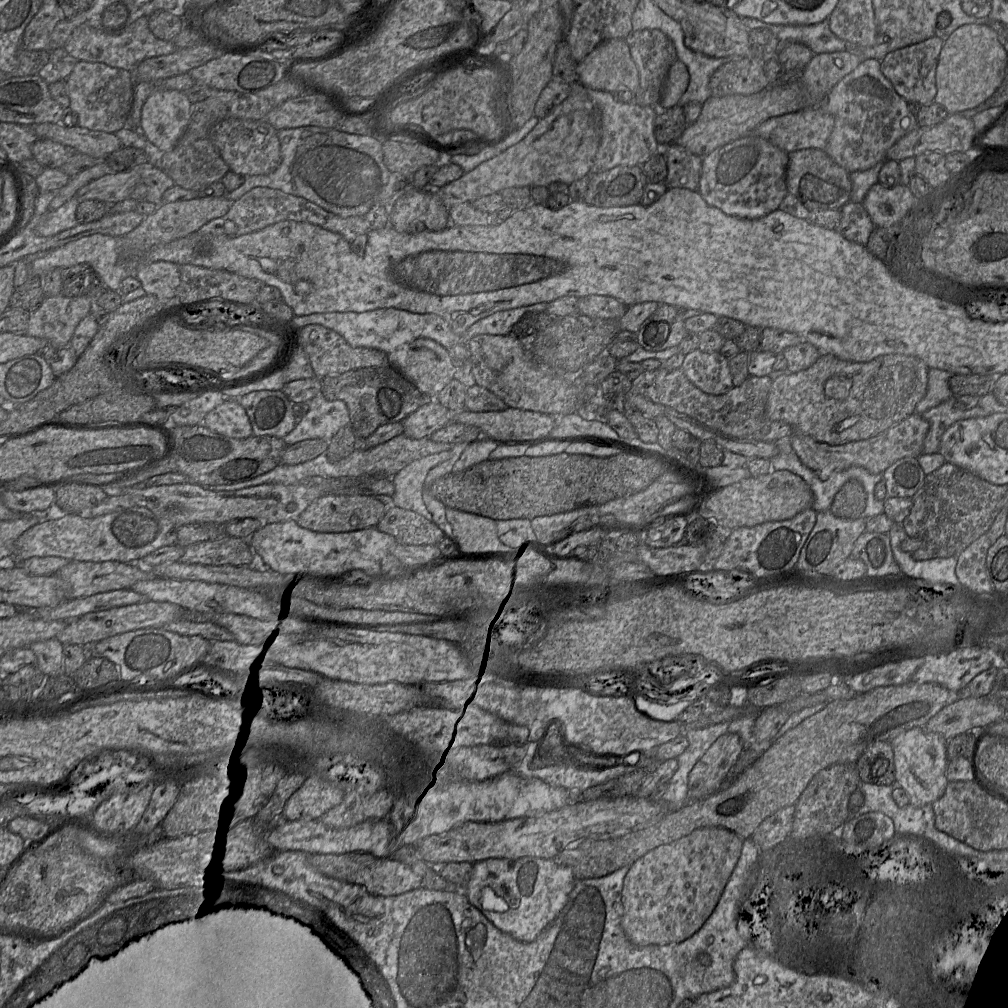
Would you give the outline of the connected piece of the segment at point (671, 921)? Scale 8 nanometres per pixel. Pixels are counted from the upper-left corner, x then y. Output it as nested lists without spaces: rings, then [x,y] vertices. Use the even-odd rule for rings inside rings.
[[[703,827],[675,841],[660,845],[631,864],[622,889],[624,915],[621,926],[637,946],[679,943],[696,933],[715,909],[738,862],[743,839],[723,827]]]

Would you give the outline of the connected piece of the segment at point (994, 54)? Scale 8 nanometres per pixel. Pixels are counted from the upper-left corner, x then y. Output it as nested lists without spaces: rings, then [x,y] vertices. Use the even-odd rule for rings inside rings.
[[[986,23],[958,27],[944,40],[939,54],[934,102],[944,107],[948,114],[977,107],[999,88],[1005,76],[1006,65],[1007,53],[997,33]]]

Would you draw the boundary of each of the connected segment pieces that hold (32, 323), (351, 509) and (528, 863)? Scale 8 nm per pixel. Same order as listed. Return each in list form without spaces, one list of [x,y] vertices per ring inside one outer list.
[[[89,295],[45,297],[39,307],[29,312],[25,333],[44,338],[56,348],[68,346],[79,322],[93,309],[94,300]]]
[[[322,495],[313,500],[298,516],[296,523],[315,532],[349,532],[364,528],[373,528],[382,518],[386,505],[372,496],[363,495]]]
[[[489,858],[473,863],[471,876],[461,889],[470,903],[495,927],[519,941],[528,943],[534,941],[557,917],[567,903],[575,882],[572,869],[552,858]]]

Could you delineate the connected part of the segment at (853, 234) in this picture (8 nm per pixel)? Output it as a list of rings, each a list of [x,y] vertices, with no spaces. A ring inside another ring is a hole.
[[[848,201],[840,208],[841,218],[834,229],[847,240],[867,244],[875,225],[861,202]]]

